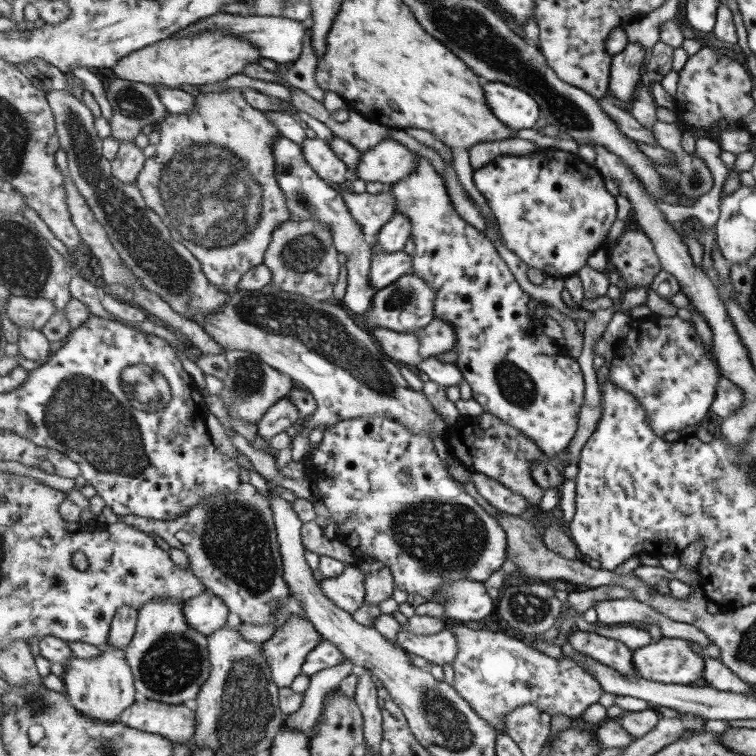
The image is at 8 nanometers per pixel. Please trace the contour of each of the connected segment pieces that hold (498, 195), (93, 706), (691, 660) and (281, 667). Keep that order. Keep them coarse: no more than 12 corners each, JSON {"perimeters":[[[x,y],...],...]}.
{"perimeters":[[[571,152],[472,175],[503,244],[545,276],[582,271],[617,220]],[[126,650],[70,659],[75,708],[115,722],[140,696]],[[659,636],[633,651],[646,680],[694,685],[705,659],[691,642]],[[293,614],[263,643],[281,691],[302,674],[324,640],[311,621]]]}

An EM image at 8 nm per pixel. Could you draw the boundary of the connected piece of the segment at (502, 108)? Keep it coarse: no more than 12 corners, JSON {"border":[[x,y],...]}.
{"border":[[483,82],[486,100],[507,127],[535,129],[543,116],[531,93]]}

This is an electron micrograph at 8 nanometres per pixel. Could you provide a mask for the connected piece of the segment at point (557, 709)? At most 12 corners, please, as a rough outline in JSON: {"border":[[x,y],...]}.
{"border":[[453,622],[454,688],[479,716],[577,718],[606,692],[581,662]]}

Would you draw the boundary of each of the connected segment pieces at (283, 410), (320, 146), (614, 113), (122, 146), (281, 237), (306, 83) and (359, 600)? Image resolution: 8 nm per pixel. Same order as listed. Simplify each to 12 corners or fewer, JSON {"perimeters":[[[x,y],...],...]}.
{"perimeters":[[[288,395],[263,416],[257,433],[270,441],[303,418]],[[321,138],[305,139],[309,165],[329,184],[348,179],[348,167]],[[608,97],[599,99],[619,129],[635,142],[659,146],[653,131]],[[135,142],[119,143],[111,172],[138,182],[147,160]],[[330,224],[279,226],[270,284],[332,300],[341,260]],[[313,16],[303,22],[305,37],[295,62],[278,64],[284,84],[321,101],[326,92],[316,83],[319,58],[312,44]],[[356,563],[339,578],[321,579],[322,591],[354,613],[366,603],[366,573]]]}

